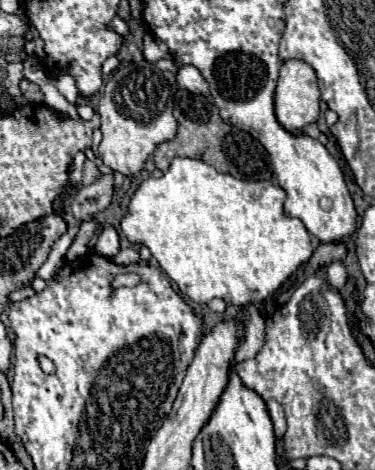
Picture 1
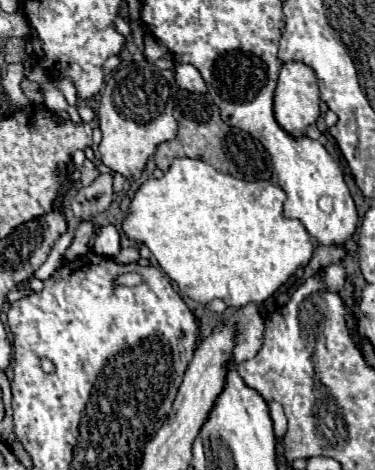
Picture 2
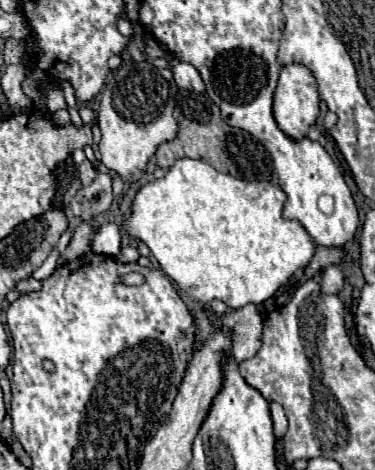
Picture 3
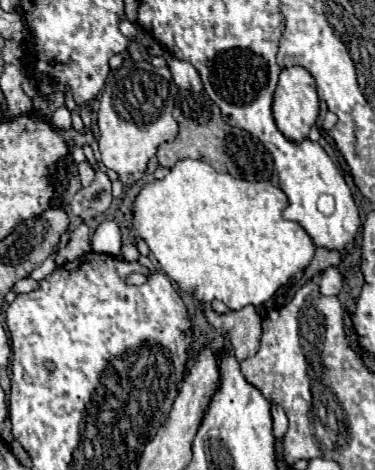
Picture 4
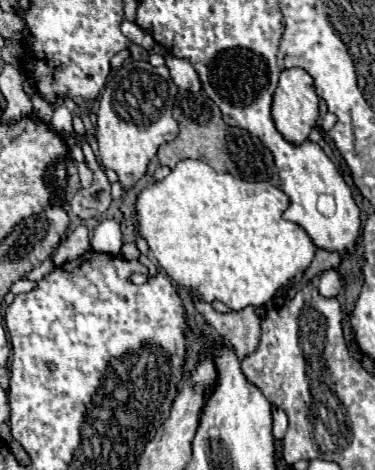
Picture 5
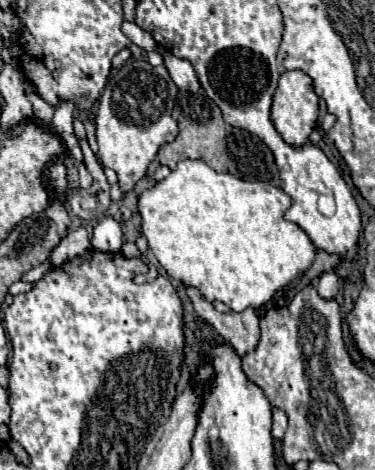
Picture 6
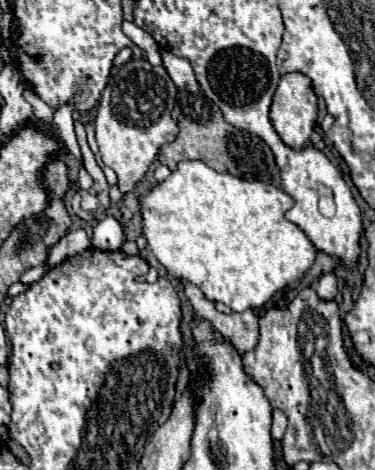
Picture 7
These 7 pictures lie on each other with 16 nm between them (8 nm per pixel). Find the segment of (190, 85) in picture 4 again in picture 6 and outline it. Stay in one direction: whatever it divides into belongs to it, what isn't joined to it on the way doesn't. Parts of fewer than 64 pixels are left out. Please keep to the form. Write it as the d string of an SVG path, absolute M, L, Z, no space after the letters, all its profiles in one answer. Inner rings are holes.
M170 52L164 54L164 64L174 80L174 84L182 90L188 90L188 92L198 92L200 90L200 82L198 82L198 76L192 68L192 64L188 60L182 60L182 58L176 58L172 56Z

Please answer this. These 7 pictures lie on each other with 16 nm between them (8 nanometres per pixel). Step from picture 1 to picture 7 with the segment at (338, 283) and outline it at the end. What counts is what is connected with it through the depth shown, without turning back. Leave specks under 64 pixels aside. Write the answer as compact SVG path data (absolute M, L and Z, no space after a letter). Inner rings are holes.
M334 272L324 274L324 276L314 284L314 288L316 288L316 292L318 292L320 298L324 298L324 300L332 300L332 298L336 296L336 292L338 292L336 274L334 274Z

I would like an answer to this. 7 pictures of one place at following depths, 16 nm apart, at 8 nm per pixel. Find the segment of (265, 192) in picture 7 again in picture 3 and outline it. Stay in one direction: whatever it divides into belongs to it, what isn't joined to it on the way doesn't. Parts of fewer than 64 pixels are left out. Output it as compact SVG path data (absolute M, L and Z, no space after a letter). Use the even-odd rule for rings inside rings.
M180 158L164 178L150 180L138 190L132 200L130 218L124 222L124 230L132 240L140 240L150 248L160 268L190 298L200 304L208 304L218 298L228 308L238 310L246 304L266 302L292 274L296 274L296 270L306 268L312 260L314 244L310 234L298 220L286 220L282 216L284 202L284 190L266 180L240 180L230 174L216 172L204 160Z

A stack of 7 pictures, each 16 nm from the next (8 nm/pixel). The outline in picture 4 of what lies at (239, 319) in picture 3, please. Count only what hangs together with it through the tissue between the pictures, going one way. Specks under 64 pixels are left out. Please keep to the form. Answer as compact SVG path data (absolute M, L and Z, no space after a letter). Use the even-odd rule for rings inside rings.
M210 304L200 306L210 324L216 328L216 332L222 332L228 336L232 344L232 352L238 362L254 356L260 348L260 336L262 336L262 318L256 312L256 306L244 306L242 310L228 312L228 314L216 314Z

